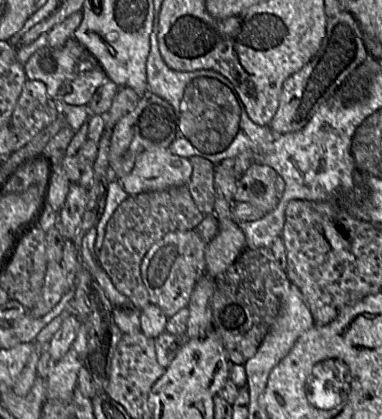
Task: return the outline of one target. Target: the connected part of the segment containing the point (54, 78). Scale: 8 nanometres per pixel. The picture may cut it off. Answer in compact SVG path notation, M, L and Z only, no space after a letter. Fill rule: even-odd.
M74 38L62 47L47 46L38 50L29 58L24 69L27 79L42 81L47 87L48 95L55 101L75 106L88 105L95 91L109 79L94 55Z

